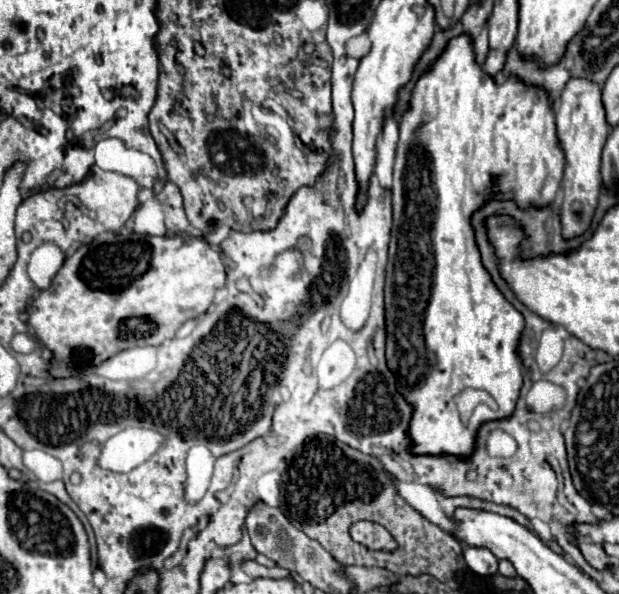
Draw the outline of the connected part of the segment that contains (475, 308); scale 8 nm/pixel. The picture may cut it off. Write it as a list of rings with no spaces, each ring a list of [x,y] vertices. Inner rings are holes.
[[[468,36],[452,38],[444,54],[416,82],[410,112],[400,122],[392,184],[394,226],[384,290],[386,364],[396,378],[406,378],[404,400],[412,404],[408,438],[414,456],[472,456],[472,442],[480,424],[476,426],[472,420],[464,426],[460,420],[454,396],[464,388],[486,390],[496,396],[500,410],[492,410],[488,418],[502,420],[512,416],[524,382],[518,354],[524,318],[492,284],[488,270],[482,266],[470,218],[486,204],[488,194],[496,200],[514,200],[520,208],[550,206],[560,190],[562,172],[564,152],[556,138],[548,94],[536,86],[526,86],[516,76],[498,84],[474,62],[472,40]]]

